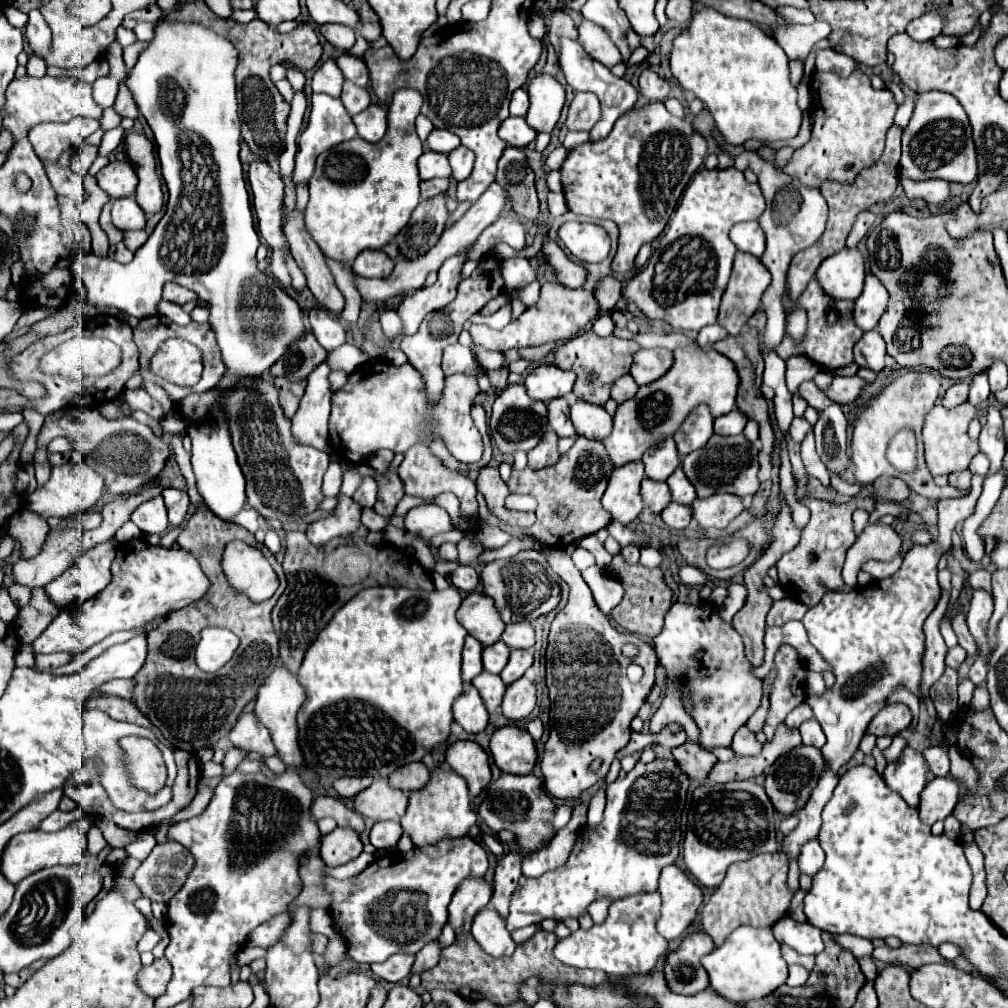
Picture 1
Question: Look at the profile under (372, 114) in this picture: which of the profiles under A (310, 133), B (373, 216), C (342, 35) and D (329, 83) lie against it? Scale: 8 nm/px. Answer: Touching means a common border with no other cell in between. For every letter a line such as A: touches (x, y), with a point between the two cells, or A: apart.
A: touches (355, 126)
B: touches (370, 141)
C: apart
D: apart

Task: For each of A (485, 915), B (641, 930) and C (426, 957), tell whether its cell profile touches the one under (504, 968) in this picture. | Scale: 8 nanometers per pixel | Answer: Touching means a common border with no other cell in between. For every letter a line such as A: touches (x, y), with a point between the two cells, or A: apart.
A: touches (488, 953)
B: touches (576, 967)
C: touches (435, 964)

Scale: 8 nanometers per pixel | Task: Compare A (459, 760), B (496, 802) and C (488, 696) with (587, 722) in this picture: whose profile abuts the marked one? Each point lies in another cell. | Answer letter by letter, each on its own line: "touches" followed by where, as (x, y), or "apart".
A: apart
B: touches (546, 790)
C: apart

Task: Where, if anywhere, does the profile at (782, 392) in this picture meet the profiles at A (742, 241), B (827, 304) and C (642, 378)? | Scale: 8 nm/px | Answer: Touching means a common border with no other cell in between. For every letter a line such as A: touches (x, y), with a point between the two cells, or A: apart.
A: touches (764, 238)
B: touches (778, 348)
C: apart

